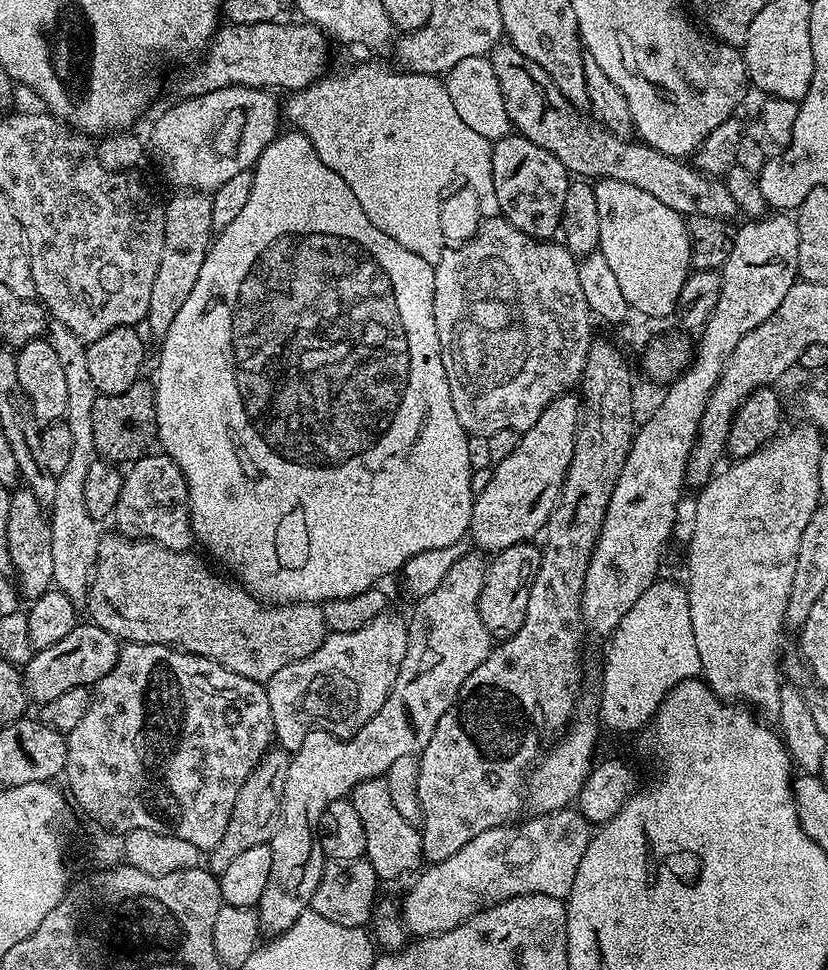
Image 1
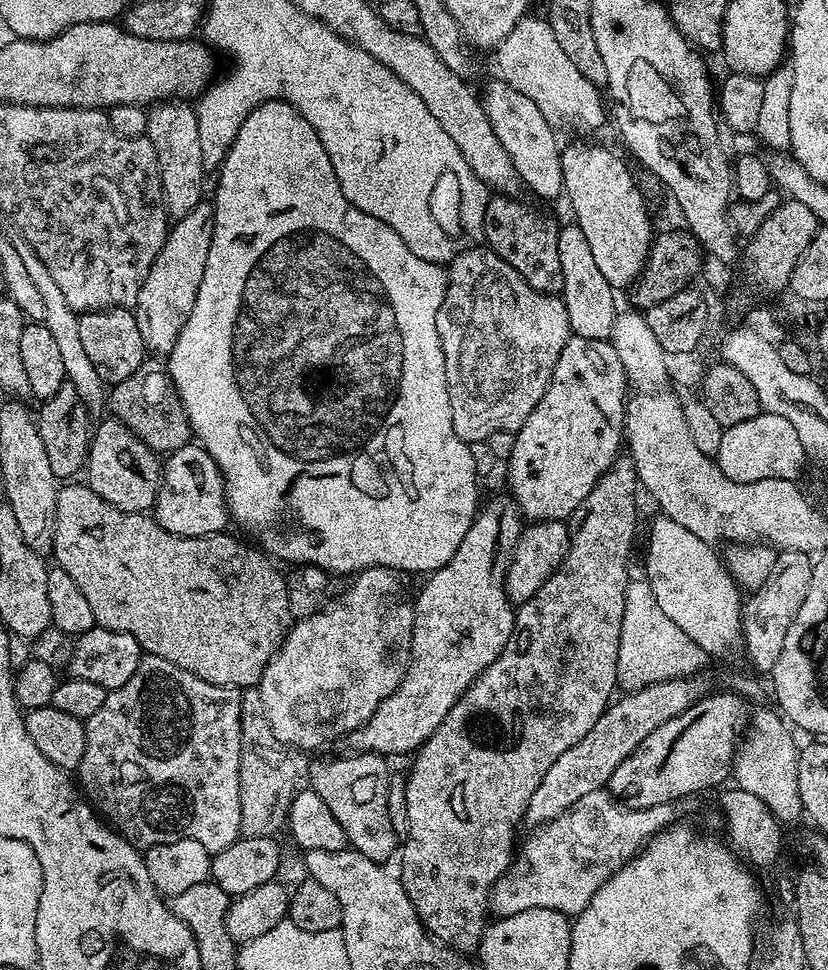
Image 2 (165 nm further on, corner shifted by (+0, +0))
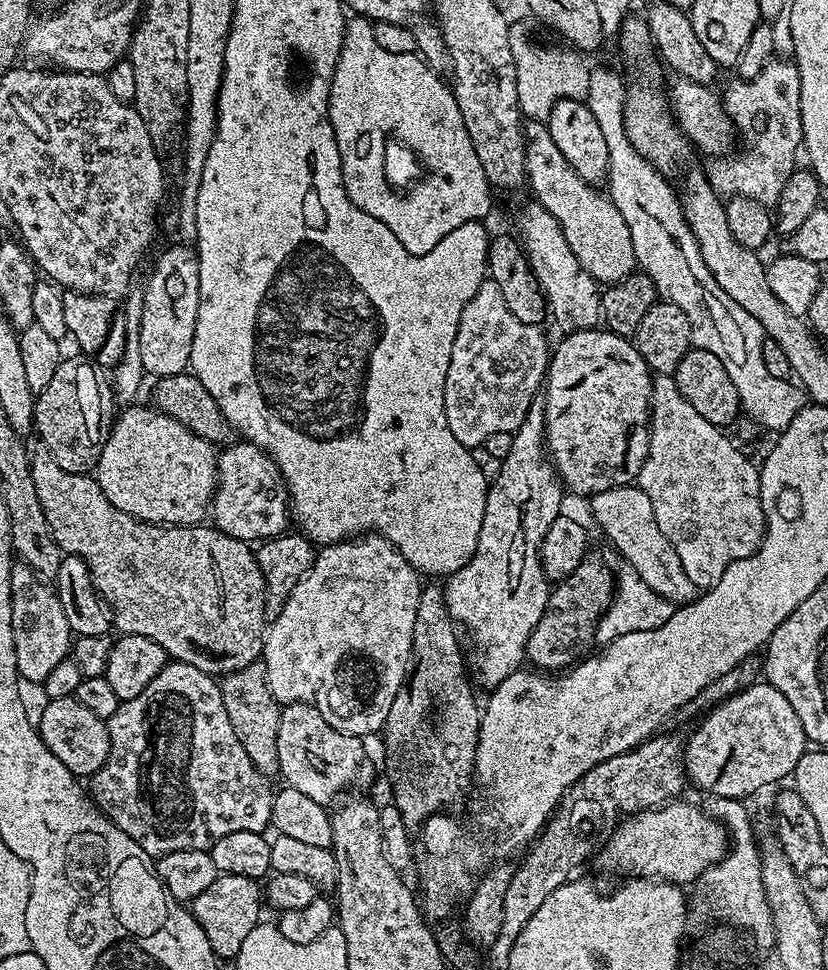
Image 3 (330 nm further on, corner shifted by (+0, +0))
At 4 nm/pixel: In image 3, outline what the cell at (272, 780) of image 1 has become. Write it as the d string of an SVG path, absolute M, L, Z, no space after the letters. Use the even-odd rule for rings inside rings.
M257 662L237 672L229 672L219 681L222 702L226 706L226 714L230 718L230 726L234 726L234 734L238 734L238 742L242 742L242 750L246 750L250 762L266 778L279 773L278 766L278 722L281 705L276 703L274 694L270 694L270 686L266 678L266 666Z

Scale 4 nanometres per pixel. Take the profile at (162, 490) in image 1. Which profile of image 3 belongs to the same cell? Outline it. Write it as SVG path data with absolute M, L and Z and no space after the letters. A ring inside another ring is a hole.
M236 442L217 455L216 493L210 505L210 520L219 532L249 542L271 540L289 531L288 489L284 486L280 467L261 448Z

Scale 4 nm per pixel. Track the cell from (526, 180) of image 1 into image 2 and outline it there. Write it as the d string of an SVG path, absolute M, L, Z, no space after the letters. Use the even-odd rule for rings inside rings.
M492 194L487 197L483 243L498 254L534 290L545 294L560 294L563 290L562 267L558 260L558 224L548 216L535 212L528 204L515 200L512 194Z

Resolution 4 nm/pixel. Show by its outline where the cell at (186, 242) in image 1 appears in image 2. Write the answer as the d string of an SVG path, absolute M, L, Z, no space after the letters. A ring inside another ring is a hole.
M175 100L157 102L147 109L148 140L158 154L158 170L164 187L164 206L172 218L190 214L202 202L204 175L202 142L198 142L198 118L191 103Z

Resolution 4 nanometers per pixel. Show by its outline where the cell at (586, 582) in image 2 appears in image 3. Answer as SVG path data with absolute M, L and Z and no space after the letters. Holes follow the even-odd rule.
M584 559L574 574L549 591L546 610L528 639L529 665L540 670L568 670L593 651L592 644L597 643L596 630L614 595L614 572L602 561L592 559Z

